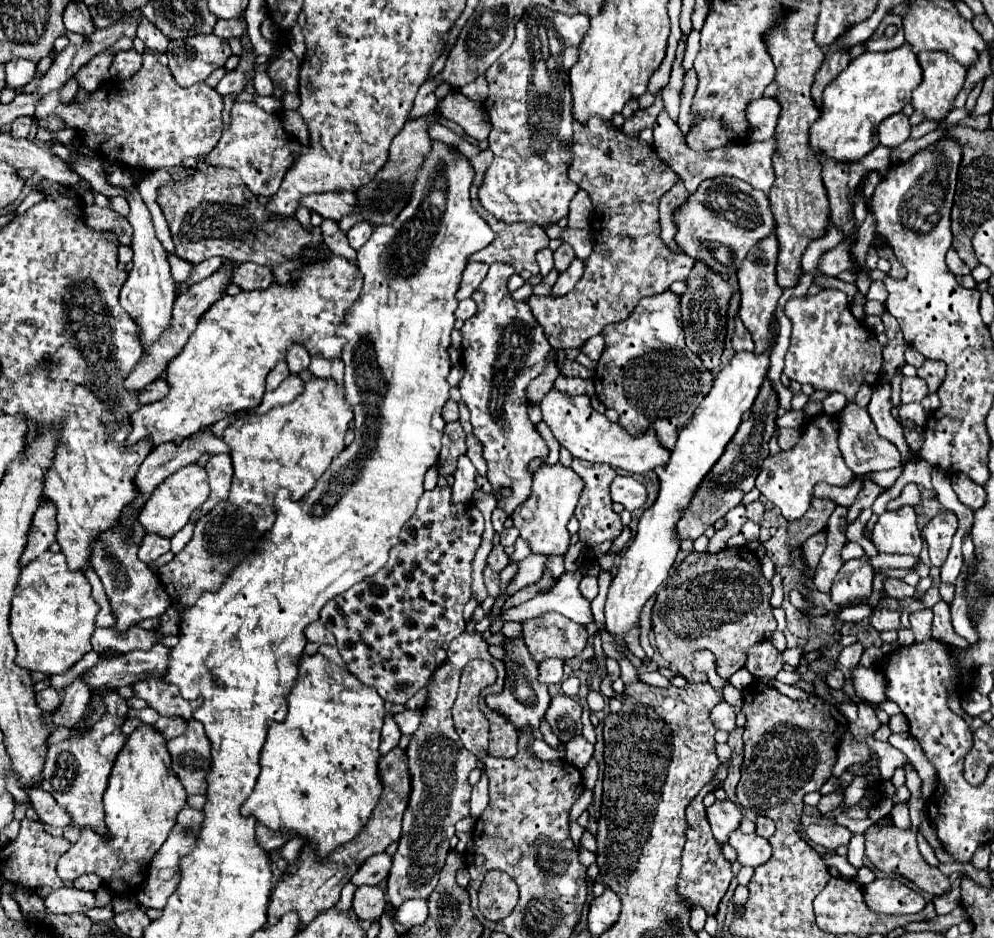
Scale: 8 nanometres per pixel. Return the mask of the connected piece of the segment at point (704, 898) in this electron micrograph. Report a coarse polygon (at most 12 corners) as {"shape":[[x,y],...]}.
{"shape":[[732,755],[687,808],[687,842],[677,890],[715,914],[731,882],[731,864],[711,834],[703,798],[728,774]]}

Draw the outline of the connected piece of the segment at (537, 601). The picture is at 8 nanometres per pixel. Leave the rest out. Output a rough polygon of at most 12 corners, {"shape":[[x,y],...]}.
{"shape":[[565,572],[551,592],[507,610],[523,622],[553,610],[577,624],[593,622],[579,592],[581,572]]}

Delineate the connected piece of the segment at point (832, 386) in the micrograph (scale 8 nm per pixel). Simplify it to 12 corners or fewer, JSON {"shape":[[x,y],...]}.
{"shape":[[845,292],[791,298],[783,368],[855,402],[883,346]]}

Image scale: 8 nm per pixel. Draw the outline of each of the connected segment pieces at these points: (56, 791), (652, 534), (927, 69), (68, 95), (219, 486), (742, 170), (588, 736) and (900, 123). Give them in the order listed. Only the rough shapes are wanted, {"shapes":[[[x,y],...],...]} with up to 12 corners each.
{"shapes":[[[127,702],[47,750],[41,788],[101,838],[103,794],[127,740]],[[737,352],[717,374],[611,582],[605,630],[623,656],[679,552],[675,524],[771,368]],[[943,52],[917,58],[911,104],[925,120],[951,112],[967,70]],[[71,77],[61,88],[61,100],[71,102],[80,86]],[[229,454],[211,456],[205,464],[211,494],[193,520],[227,498],[233,476]],[[663,110],[653,149],[695,192],[703,180],[735,176],[773,186],[775,136],[695,152]],[[583,710],[583,736],[587,742],[595,744],[595,726],[589,714]],[[895,114],[879,124],[879,144],[897,148],[909,138],[909,118]]]}

